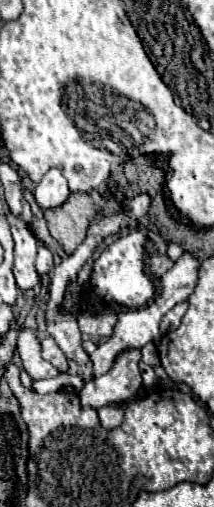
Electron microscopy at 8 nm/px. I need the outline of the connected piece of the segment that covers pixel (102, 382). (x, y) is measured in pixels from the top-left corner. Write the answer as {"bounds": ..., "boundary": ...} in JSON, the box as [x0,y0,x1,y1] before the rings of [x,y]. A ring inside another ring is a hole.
{"bounds":[78,349,142,409],"boundary":[[[124,349],[122,353],[118,353],[108,373],[96,377],[94,381],[82,387],[82,391],[78,393],[82,405],[100,409],[112,403],[116,405],[126,403],[130,397],[134,397],[142,387],[142,377],[138,369],[140,359],[142,359],[140,349]]]}

